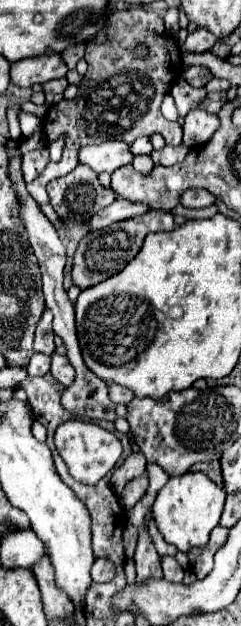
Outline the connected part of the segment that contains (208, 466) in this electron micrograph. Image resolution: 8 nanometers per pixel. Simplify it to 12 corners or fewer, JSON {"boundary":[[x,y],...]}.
{"boundary":[[198,463],[190,471],[202,471],[218,485],[222,481],[220,463]]}

